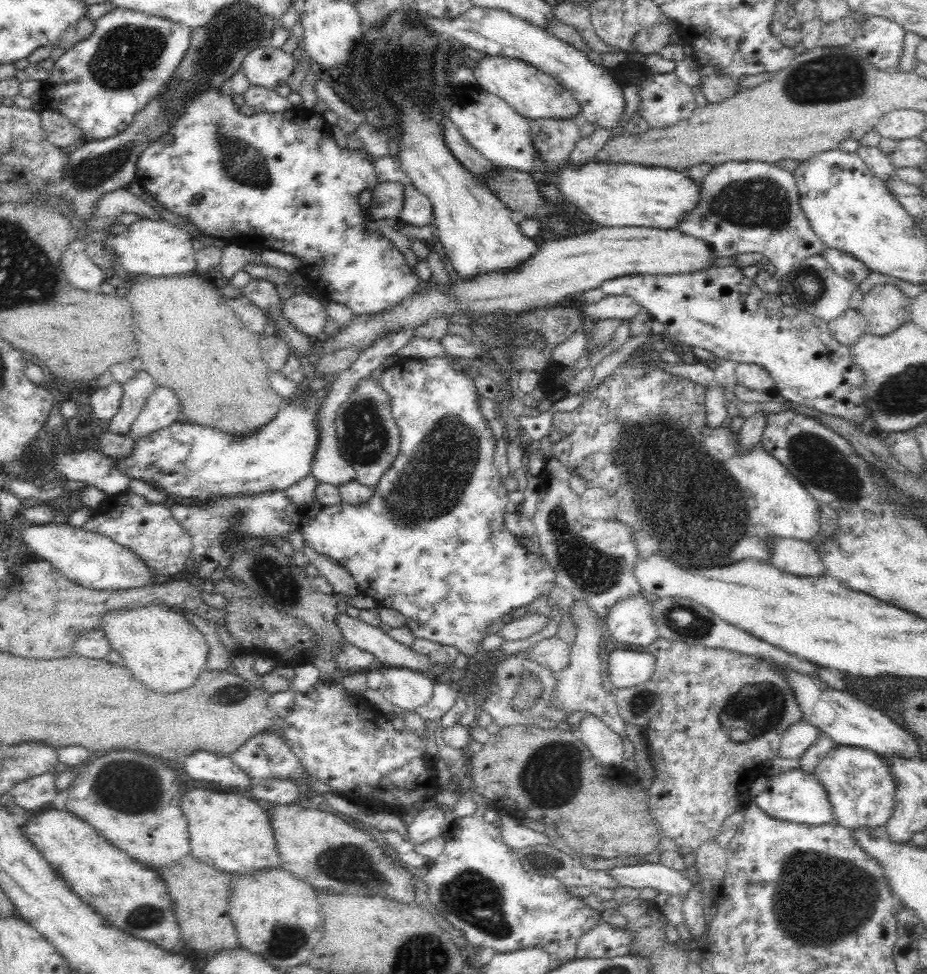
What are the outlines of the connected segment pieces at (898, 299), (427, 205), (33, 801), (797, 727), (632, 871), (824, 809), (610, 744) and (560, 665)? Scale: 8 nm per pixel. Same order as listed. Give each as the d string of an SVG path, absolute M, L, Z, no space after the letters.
M874 285L864 294L857 310L866 319L874 336L886 336L911 321L911 299L894 285Z
M411 184L405 185L404 194L404 206L400 212L399 220L418 228L432 225L435 218L429 198Z
M46 772L17 782L8 791L14 797L15 804L26 810L42 808L44 804L51 803L58 793L54 787L55 772Z
M800 720L782 733L779 756L799 759L818 740L821 733L813 725Z
M642 864L637 866L618 866L605 873L619 886L634 888L652 888L669 895L678 895L684 898L693 887L693 883L682 876L679 871L668 869L663 865Z
M798 768L769 776L765 790L754 801L775 819L814 826L834 822L825 788L812 774L802 772Z
M588 714L578 726L582 742L603 766L620 766L624 762L622 737L604 725L600 718Z
M557 637L538 642L536 648L530 648L531 658L556 675L562 672L571 660L571 646Z

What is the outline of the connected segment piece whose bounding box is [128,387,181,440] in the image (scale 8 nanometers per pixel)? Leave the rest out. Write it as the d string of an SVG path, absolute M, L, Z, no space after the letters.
M157 387L154 394L146 400L138 418L131 424L128 436L132 440L146 436L180 420L180 415L180 399L174 393L174 389Z

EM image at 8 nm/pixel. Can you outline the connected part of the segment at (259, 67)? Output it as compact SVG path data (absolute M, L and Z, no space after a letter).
M270 45L260 46L243 60L242 71L249 86L273 90L285 86L294 72L296 53L288 53Z

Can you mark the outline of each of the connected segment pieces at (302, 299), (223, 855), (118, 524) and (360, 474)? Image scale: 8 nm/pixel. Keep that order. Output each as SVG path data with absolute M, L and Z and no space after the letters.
M294 294L286 300L282 300L281 313L283 319L296 332L308 337L322 337L322 329L328 318L323 303L309 296Z
M192 788L182 796L181 808L187 818L190 856L232 875L243 875L265 868L280 868L269 818L266 818L266 812L256 802L246 800L238 794Z
M126 492L126 498L109 513L92 515L83 528L103 534L138 555L139 561L156 577L171 577L184 570L193 549L191 536L162 503L148 502L143 496Z
M374 377L361 378L335 416L337 439L342 458L353 468L355 479L366 486L378 484L382 473L399 451L399 426L392 414L392 399Z

